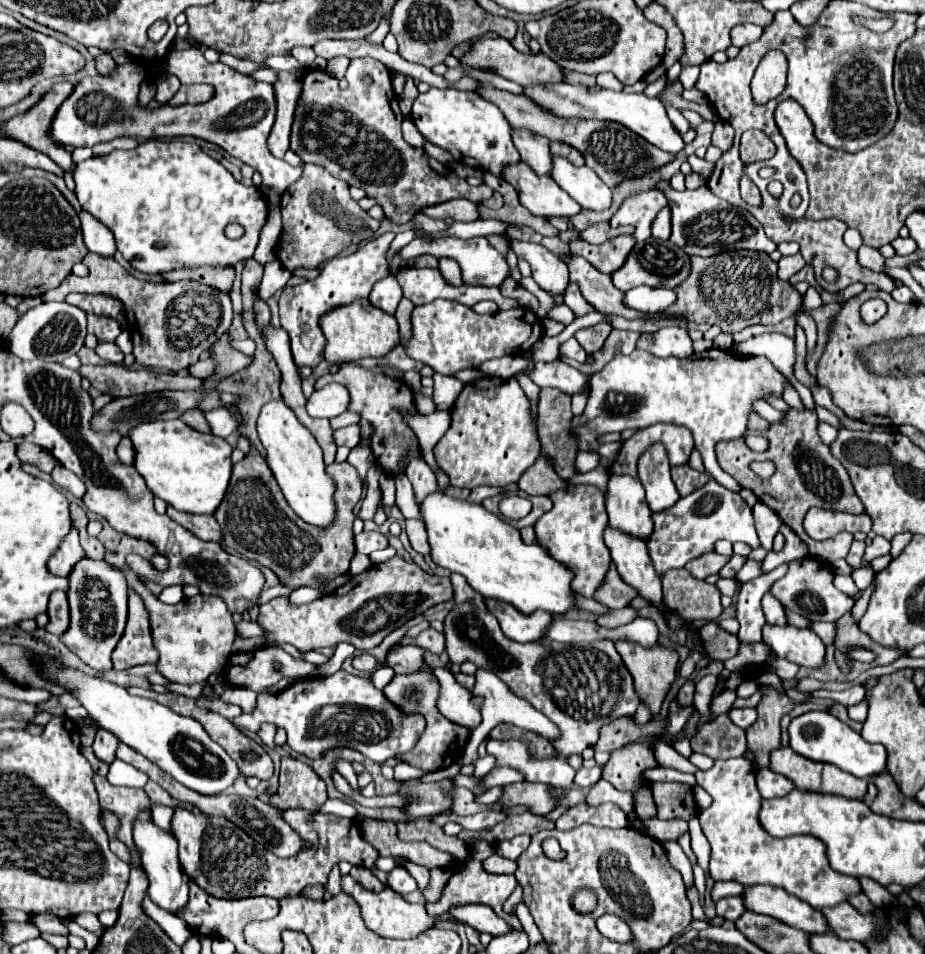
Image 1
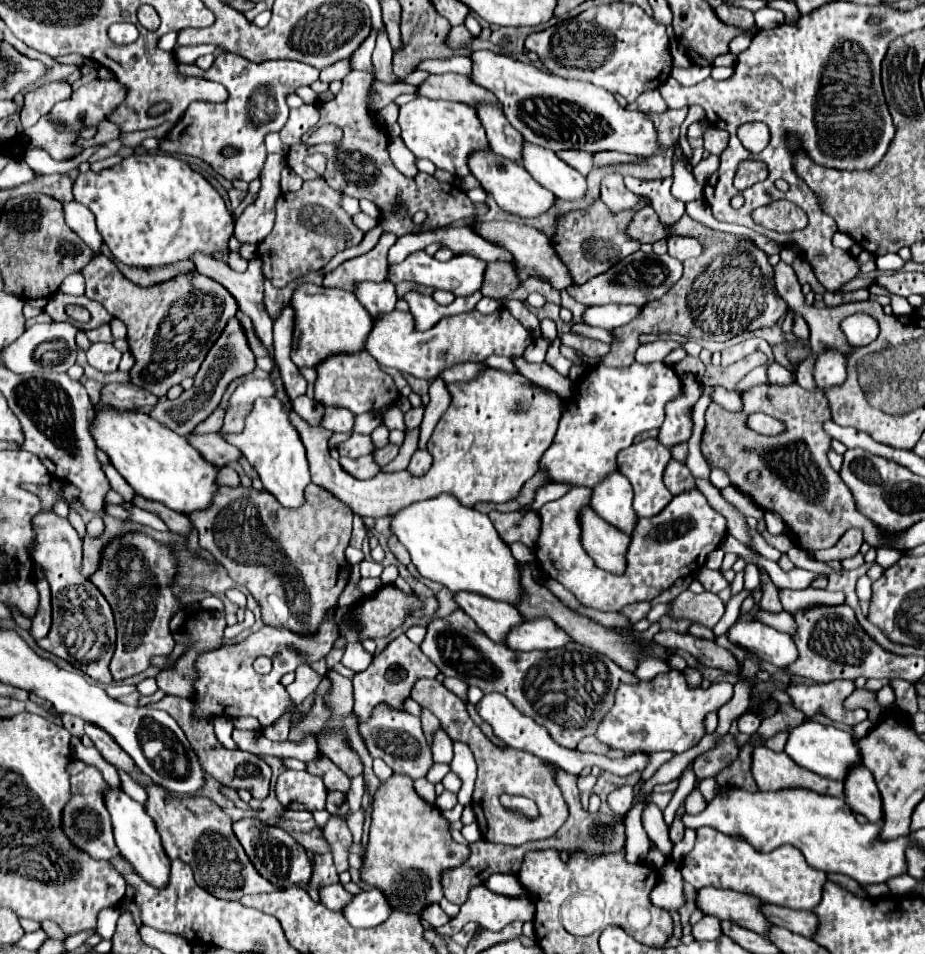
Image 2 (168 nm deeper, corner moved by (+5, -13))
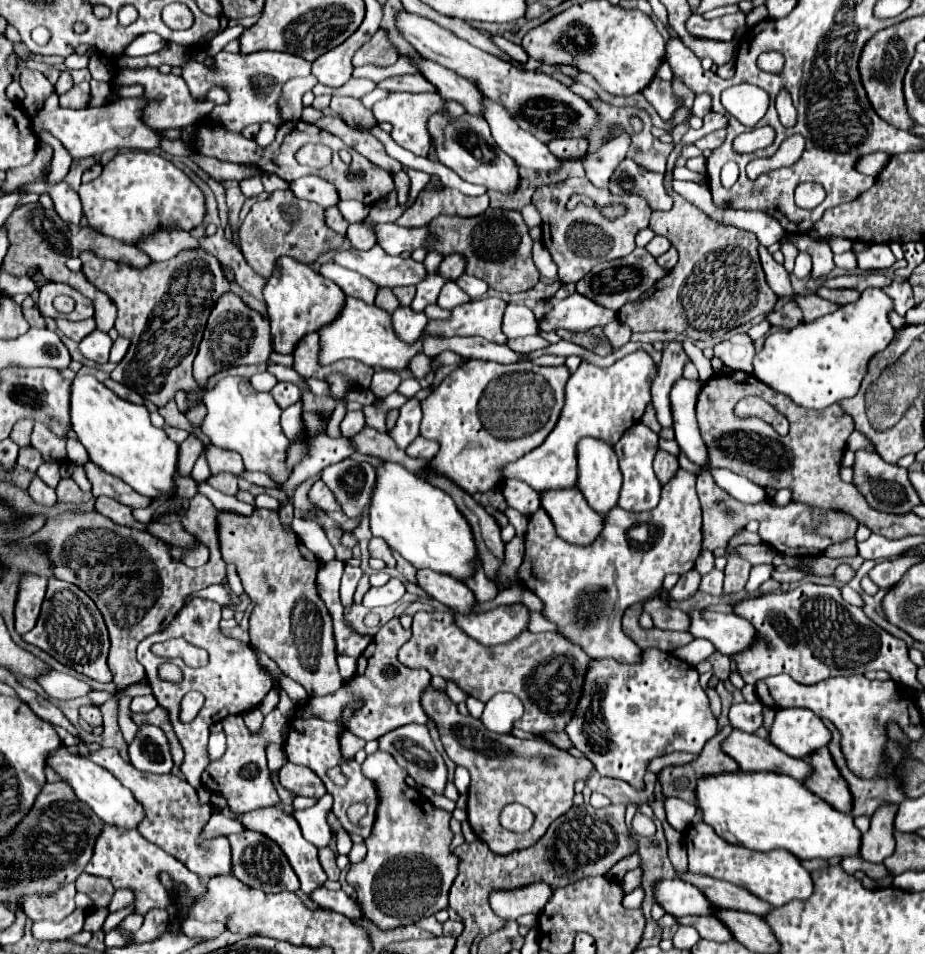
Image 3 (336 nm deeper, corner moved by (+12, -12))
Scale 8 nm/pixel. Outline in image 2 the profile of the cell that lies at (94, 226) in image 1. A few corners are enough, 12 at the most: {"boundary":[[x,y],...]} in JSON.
{"boundary":[[76,201],[64,203],[68,227],[84,239],[94,255],[102,237],[94,215]]}

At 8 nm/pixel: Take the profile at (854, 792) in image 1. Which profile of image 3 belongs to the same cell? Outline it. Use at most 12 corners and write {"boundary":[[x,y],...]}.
{"boundary":[[735,728],[721,748],[741,770],[779,772],[801,782],[805,760]]}

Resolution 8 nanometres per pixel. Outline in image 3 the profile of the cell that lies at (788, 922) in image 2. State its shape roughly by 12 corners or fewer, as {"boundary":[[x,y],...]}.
{"boundary":[[677,872],[715,906],[765,916],[769,904],[711,876]]}

